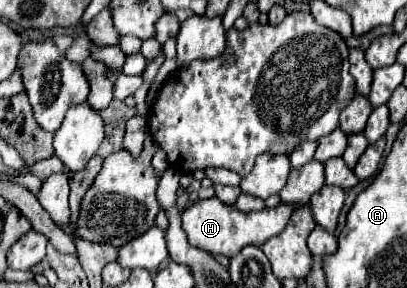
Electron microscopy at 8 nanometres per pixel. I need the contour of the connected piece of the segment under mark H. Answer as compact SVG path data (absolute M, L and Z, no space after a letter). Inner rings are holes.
M213 197L213 199L205 199L205 201L195 201L193 205L189 205L181 215L181 227L183 227L191 247L203 249L211 255L233 257L245 245L263 245L267 239L279 235L283 231L283 227L287 225L291 211L293 211L291 205L279 203L273 209L265 207L263 211L241 213L235 207L227 207L217 197Z

